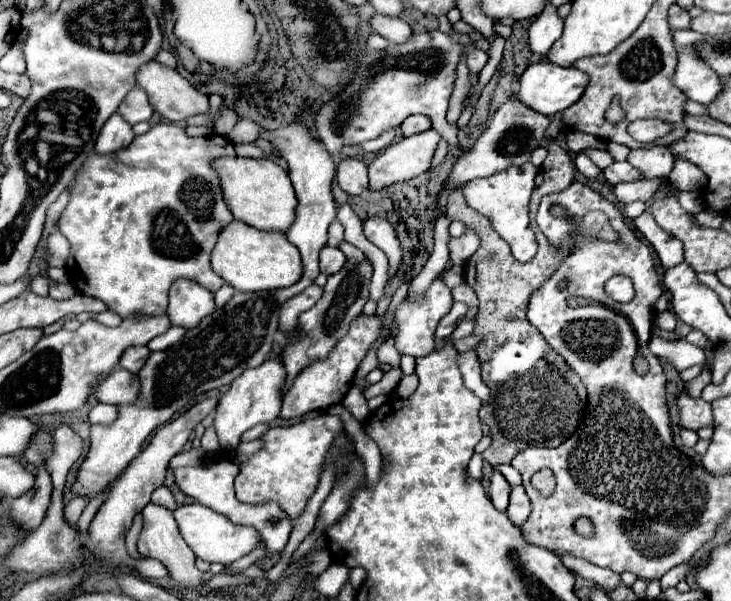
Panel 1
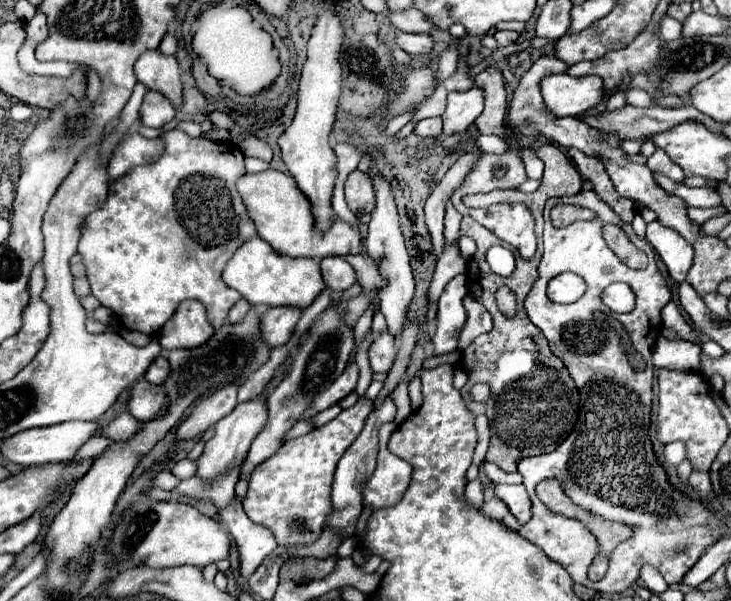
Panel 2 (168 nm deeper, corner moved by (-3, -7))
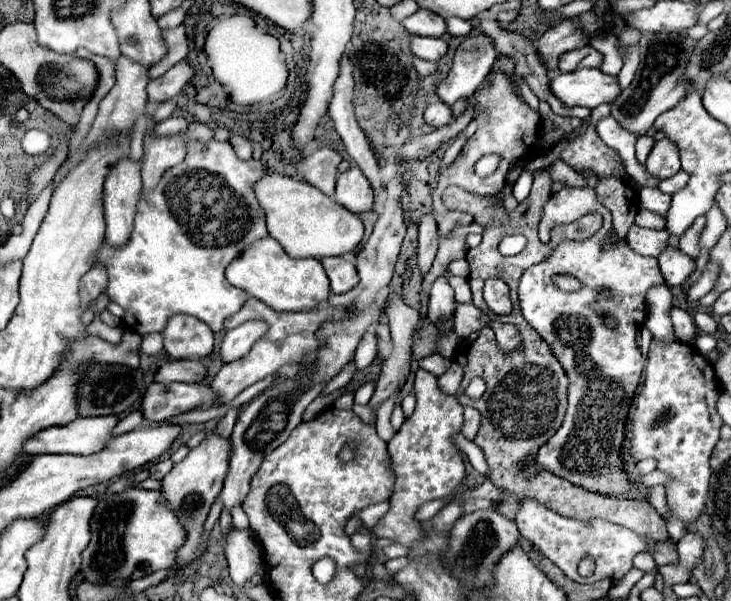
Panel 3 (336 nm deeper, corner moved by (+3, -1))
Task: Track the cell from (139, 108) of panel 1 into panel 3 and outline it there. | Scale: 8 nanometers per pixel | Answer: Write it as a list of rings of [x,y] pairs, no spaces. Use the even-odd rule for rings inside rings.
[[[179,61],[165,75],[149,81],[149,85],[147,85],[149,101],[161,103],[161,101],[173,99],[191,81],[193,75],[195,75],[193,67],[187,61]]]

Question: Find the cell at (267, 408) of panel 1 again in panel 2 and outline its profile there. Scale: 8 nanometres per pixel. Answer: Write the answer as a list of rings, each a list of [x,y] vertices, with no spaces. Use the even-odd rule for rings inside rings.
[[[261,395],[255,397],[255,399],[239,403],[227,417],[223,417],[217,423],[215,437],[207,441],[203,455],[197,459],[197,465],[199,465],[197,475],[203,477],[203,479],[215,479],[219,473],[239,465],[245,459],[249,445],[257,437],[257,431],[261,431],[261,427],[265,427],[265,419],[269,419],[269,415],[265,411],[265,399]]]

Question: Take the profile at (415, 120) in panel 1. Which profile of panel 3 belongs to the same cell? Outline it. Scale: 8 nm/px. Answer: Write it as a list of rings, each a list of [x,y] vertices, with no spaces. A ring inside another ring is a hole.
[[[435,101],[425,109],[425,123],[433,127],[443,127],[451,123],[451,119],[453,119],[453,111],[449,105],[443,105],[443,101]]]

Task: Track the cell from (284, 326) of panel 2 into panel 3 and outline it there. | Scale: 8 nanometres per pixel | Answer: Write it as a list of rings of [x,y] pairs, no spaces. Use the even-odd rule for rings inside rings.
[[[247,321],[227,331],[221,345],[223,363],[231,363],[245,357],[247,351],[253,347],[253,343],[265,335],[265,331],[267,331],[267,325],[263,321]]]

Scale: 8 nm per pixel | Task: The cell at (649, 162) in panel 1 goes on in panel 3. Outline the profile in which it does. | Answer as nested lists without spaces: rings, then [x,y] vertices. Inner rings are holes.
[[[661,139],[655,143],[655,147],[651,149],[649,153],[649,159],[645,163],[647,171],[657,177],[657,179],[667,179],[667,177],[673,177],[679,169],[681,169],[681,163],[679,163],[679,149],[673,141],[669,139]]]

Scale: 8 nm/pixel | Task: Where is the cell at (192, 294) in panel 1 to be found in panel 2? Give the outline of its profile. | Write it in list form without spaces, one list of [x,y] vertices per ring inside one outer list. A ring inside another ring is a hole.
[[[195,299],[179,303],[175,315],[165,323],[159,333],[163,351],[189,349],[203,345],[213,335],[213,325],[205,315],[205,305]]]

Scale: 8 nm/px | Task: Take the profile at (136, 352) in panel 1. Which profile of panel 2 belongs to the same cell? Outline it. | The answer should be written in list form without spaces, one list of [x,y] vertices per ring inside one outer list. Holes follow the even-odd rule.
[[[157,357],[145,371],[143,379],[153,383],[153,385],[161,385],[169,375],[169,361],[165,357]]]

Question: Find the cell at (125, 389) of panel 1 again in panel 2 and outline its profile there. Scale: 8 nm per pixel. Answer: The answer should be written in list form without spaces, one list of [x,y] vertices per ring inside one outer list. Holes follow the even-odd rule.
[[[141,379],[131,387],[131,395],[127,399],[127,411],[139,421],[149,421],[159,415],[163,403],[165,403],[163,387],[151,385],[145,379]]]

